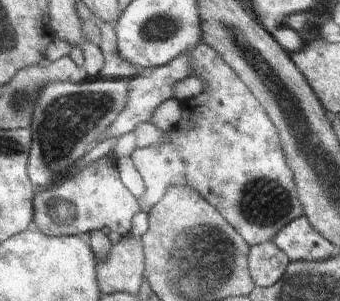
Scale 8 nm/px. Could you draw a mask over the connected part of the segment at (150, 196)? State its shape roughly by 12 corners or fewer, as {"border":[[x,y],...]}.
{"border":[[212,46],[165,144],[130,156],[149,212],[207,198],[249,246],[304,216],[276,126]]}

